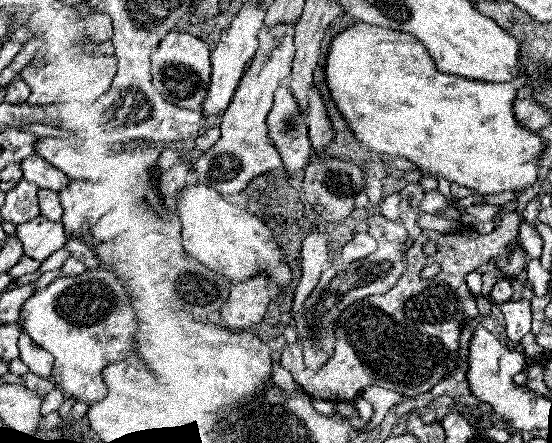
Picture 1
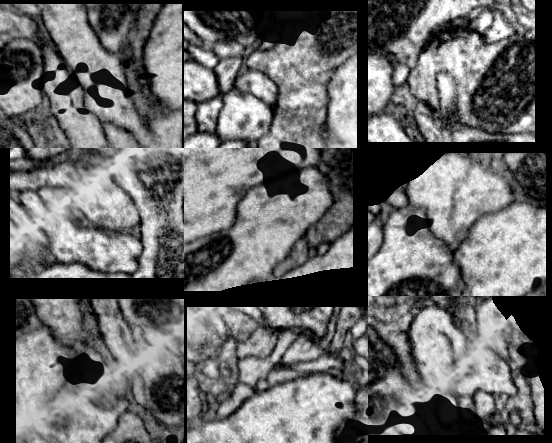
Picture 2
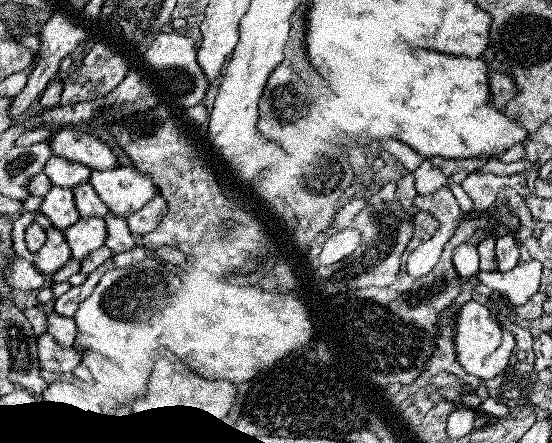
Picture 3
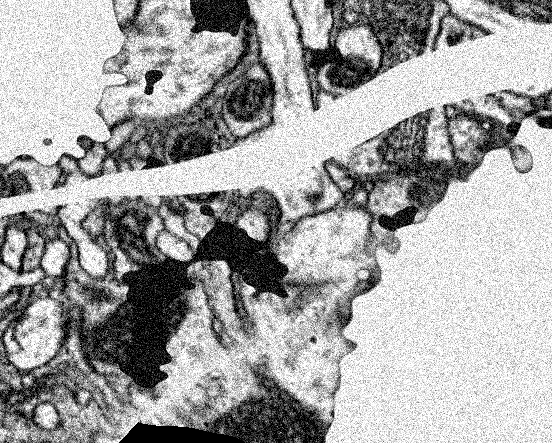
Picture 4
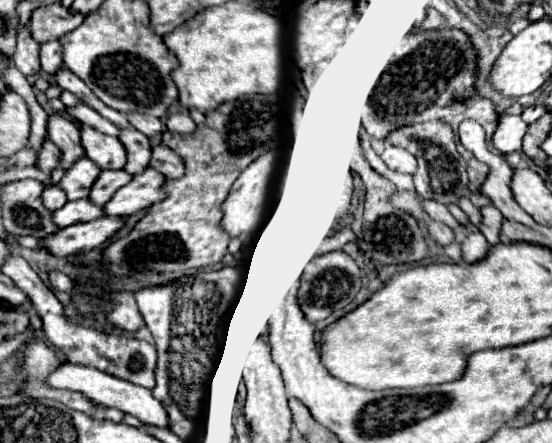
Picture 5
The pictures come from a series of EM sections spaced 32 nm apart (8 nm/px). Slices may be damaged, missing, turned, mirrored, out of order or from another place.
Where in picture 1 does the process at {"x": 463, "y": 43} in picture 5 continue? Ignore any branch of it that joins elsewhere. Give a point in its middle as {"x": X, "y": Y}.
{"x": 405, "y": 341}

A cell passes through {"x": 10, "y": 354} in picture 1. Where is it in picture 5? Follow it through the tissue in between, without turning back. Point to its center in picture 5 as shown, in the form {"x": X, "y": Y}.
{"x": 50, "y": 60}

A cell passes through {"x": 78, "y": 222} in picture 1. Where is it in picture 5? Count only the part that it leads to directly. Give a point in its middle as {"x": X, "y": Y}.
{"x": 138, "y": 192}

